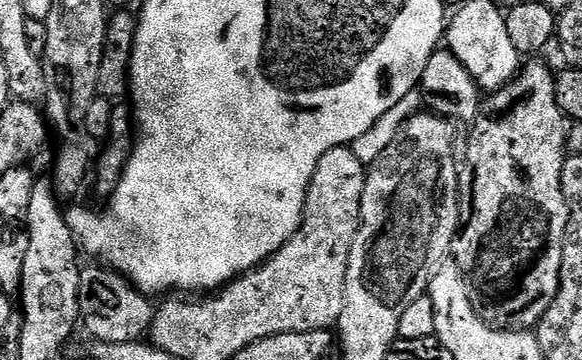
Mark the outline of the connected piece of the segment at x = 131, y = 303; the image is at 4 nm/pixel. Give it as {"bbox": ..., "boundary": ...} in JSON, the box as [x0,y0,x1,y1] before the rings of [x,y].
{"bbox":[80,265,154,343],"boundary":[[[107,265],[85,266],[80,272],[80,323],[97,343],[139,343],[152,330],[154,303],[135,283]]]}

